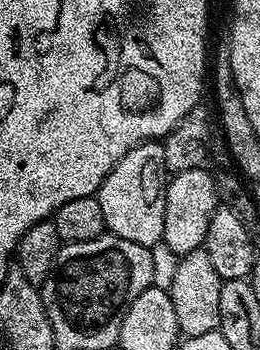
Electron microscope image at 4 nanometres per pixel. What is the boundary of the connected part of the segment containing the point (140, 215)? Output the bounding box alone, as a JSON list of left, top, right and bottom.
[96,141,168,247]

